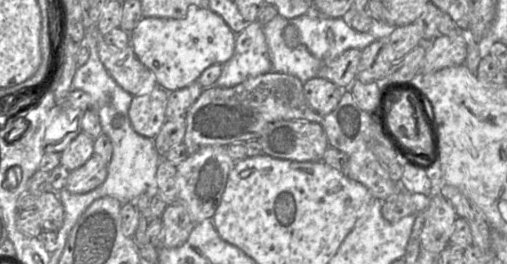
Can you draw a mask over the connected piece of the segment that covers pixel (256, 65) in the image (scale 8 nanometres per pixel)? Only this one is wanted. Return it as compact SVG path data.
M249 22L236 34L232 58L222 65L216 86L229 88L245 80L272 71L263 25Z

